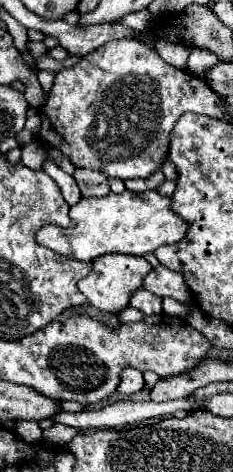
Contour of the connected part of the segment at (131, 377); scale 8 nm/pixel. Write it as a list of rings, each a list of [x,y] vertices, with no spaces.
[[[124,368],[122,370],[122,382],[116,388],[116,392],[124,394],[124,396],[132,396],[132,394],[136,394],[142,388],[144,388],[142,374],[138,370],[134,370],[134,368]]]

